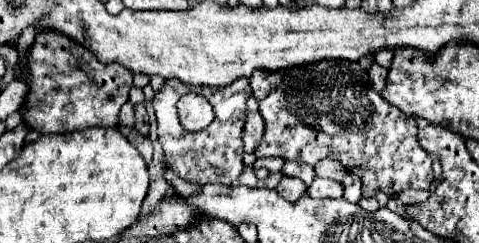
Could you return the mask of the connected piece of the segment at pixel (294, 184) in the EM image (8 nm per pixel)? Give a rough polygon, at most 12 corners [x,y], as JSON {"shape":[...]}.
{"shape":[[283,176],[277,192],[295,202],[307,192],[299,178]]}

